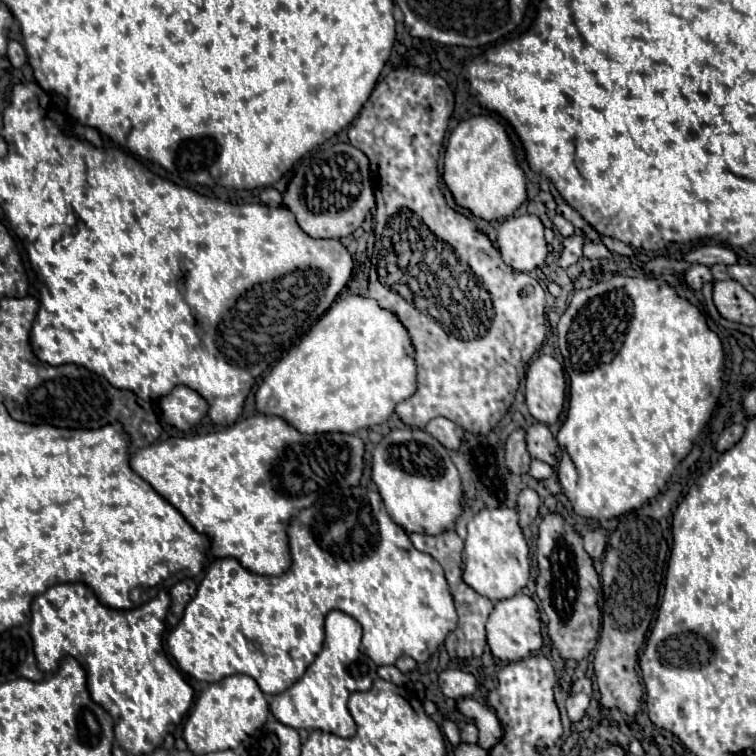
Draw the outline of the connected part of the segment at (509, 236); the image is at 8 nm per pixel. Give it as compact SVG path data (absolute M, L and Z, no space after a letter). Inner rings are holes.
M537 215L507 217L497 229L497 247L503 261L515 271L533 271L541 267L547 257L547 241L543 237L543 223Z

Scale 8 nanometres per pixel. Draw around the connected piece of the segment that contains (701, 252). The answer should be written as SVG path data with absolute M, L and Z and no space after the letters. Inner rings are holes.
M709 245L699 247L699 249L695 249L695 251L691 251L691 253L685 255L685 261L689 261L689 263L701 263L701 265L707 265L707 267L717 265L717 263L733 265L733 263L737 263L737 259L739 257L737 257L737 253L733 249L727 249L727 247L709 247Z

